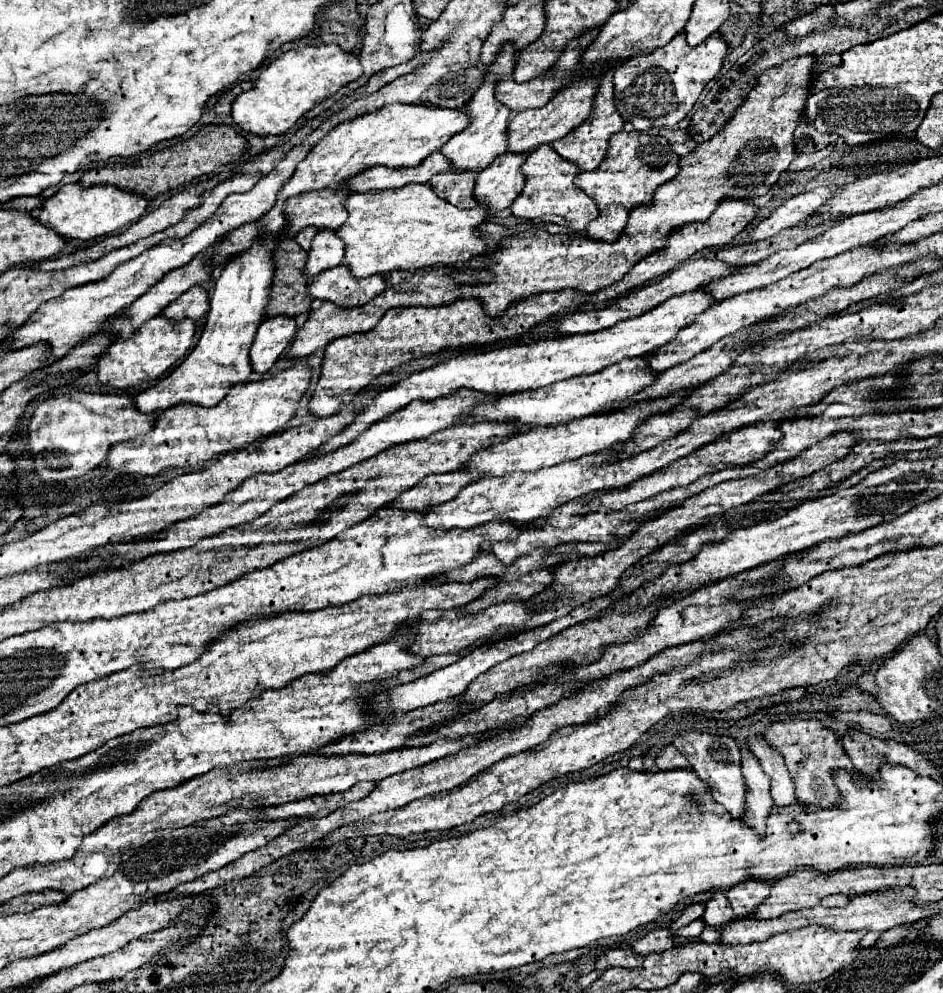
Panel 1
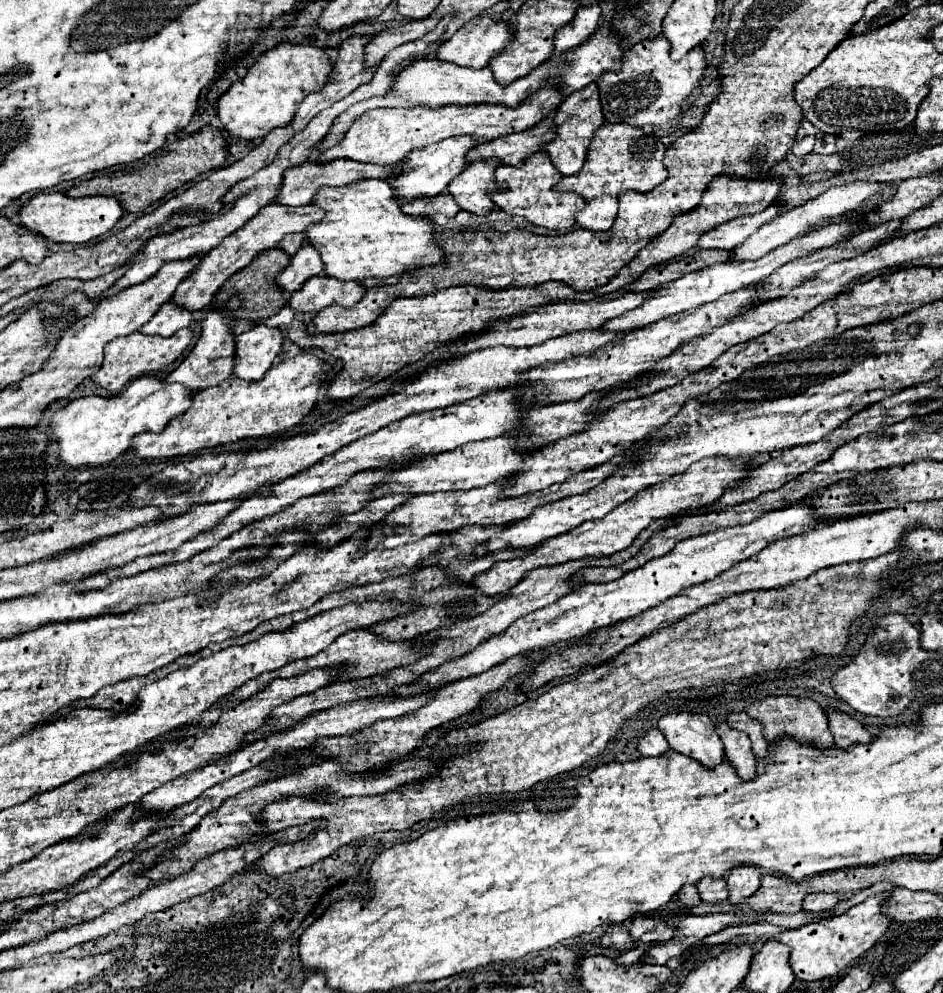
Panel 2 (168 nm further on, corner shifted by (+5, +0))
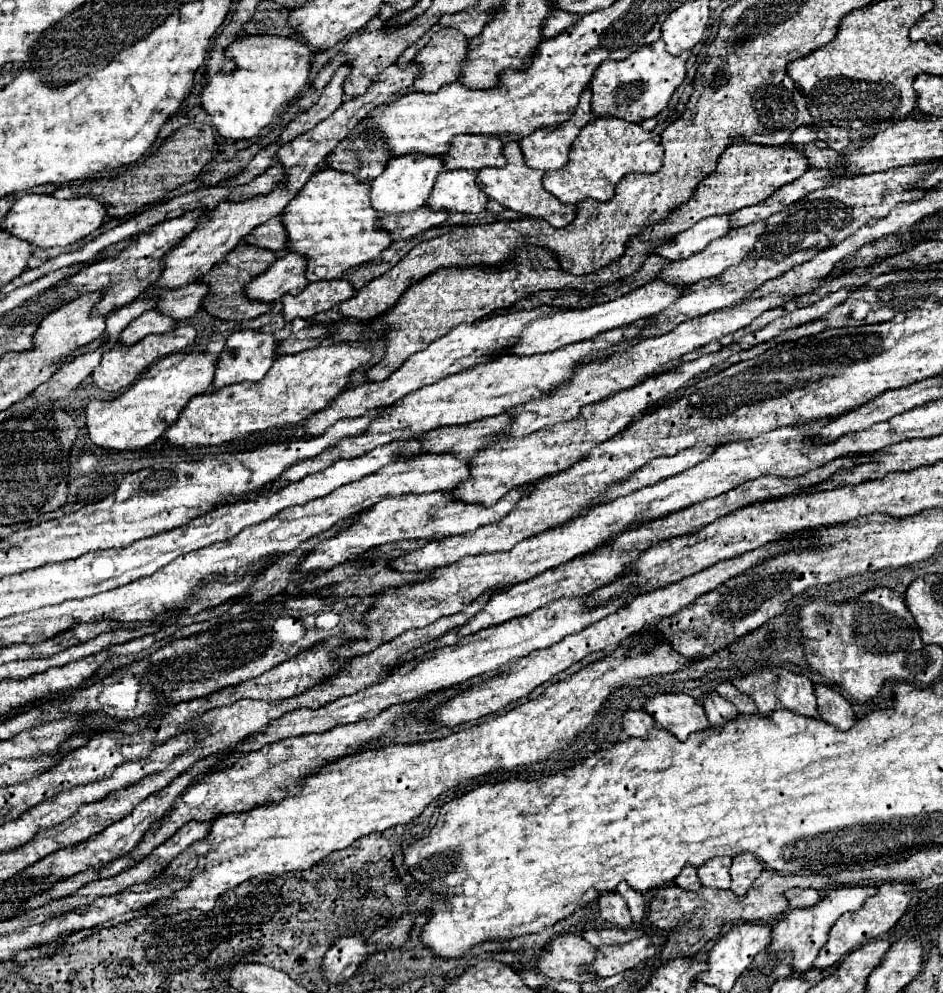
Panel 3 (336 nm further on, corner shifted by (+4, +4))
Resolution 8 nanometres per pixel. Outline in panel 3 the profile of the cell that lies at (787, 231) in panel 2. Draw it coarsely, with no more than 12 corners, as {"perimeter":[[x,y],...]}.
{"perimeter":[[763,223],[731,229],[701,253],[671,261],[655,279],[693,285],[741,263]]}

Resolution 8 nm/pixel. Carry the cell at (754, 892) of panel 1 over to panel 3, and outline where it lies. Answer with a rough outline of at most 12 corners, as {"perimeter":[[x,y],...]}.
{"perimeter":[[751,853],[733,857],[731,891],[745,895],[763,871]]}

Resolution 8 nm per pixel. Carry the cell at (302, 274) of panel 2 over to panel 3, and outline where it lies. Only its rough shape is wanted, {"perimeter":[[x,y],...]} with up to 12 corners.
{"perimeter":[[287,253],[245,285],[251,301],[273,303],[297,295],[305,279],[305,259]]}

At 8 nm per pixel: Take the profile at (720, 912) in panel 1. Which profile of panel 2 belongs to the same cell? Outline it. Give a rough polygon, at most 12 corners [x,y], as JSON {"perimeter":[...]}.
{"perimeter":[[710,877],[696,883],[704,903],[722,903],[728,899],[726,877]]}

